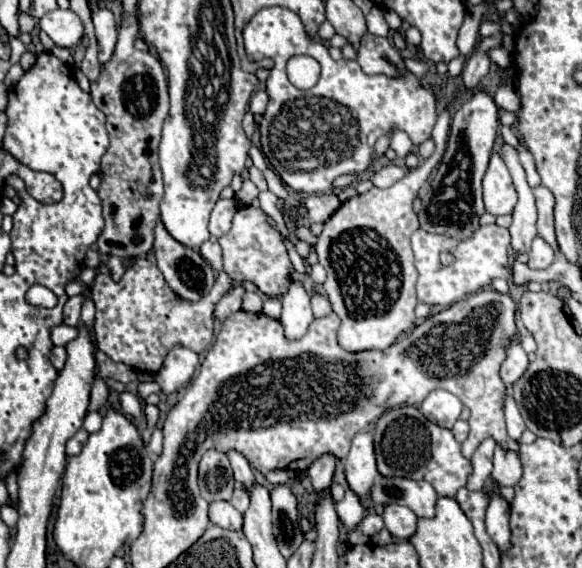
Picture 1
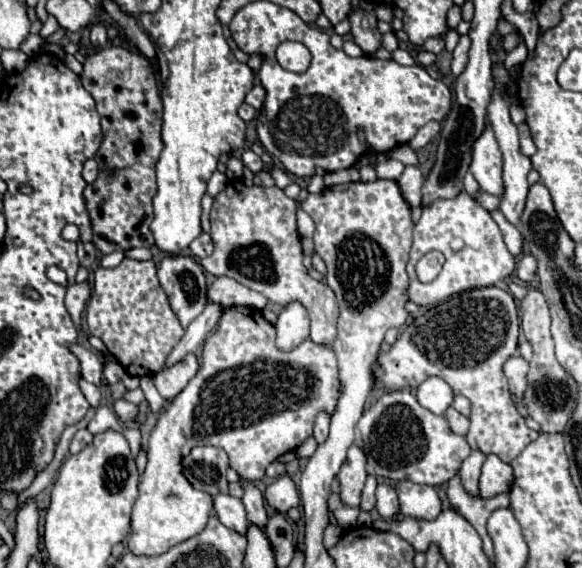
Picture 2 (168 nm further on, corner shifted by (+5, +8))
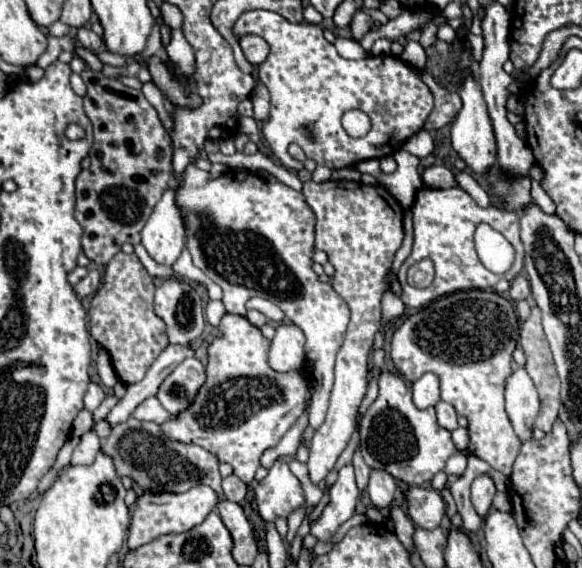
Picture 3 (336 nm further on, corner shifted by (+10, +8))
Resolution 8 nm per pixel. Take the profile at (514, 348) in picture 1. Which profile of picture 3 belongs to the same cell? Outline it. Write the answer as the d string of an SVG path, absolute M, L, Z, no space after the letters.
M515 368L505 380L505 410L521 440L531 438L531 426L539 412L539 396L523 368Z

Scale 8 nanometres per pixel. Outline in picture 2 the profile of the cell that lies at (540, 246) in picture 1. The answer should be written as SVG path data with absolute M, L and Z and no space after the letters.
M528 252L518 260L518 268L516 268L516 276L524 282L534 282L536 280L536 258Z

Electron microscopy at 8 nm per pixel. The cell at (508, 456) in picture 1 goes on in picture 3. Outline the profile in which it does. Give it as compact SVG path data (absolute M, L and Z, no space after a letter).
M481 474L473 480L473 484L471 484L471 502L473 502L479 516L485 516L489 512L495 492L497 492L497 488L495 488L495 482L493 482L491 476Z

